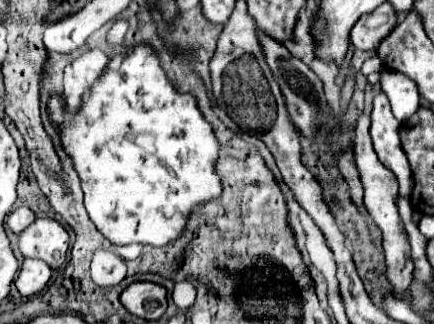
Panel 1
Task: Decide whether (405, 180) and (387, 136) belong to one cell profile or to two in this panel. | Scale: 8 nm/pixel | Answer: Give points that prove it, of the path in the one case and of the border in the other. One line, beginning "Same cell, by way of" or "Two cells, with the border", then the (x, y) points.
Same cell, by way of (396, 158)

